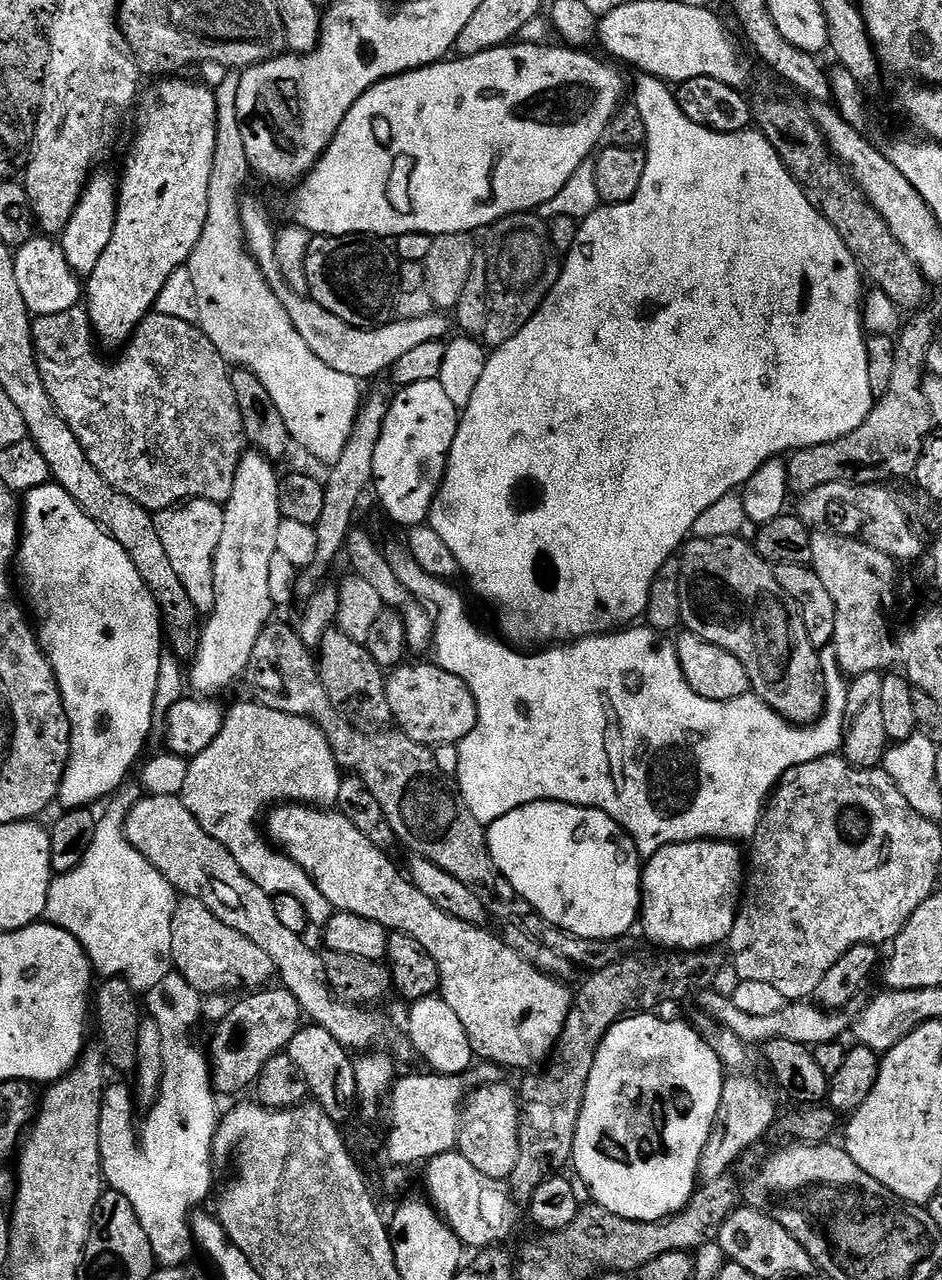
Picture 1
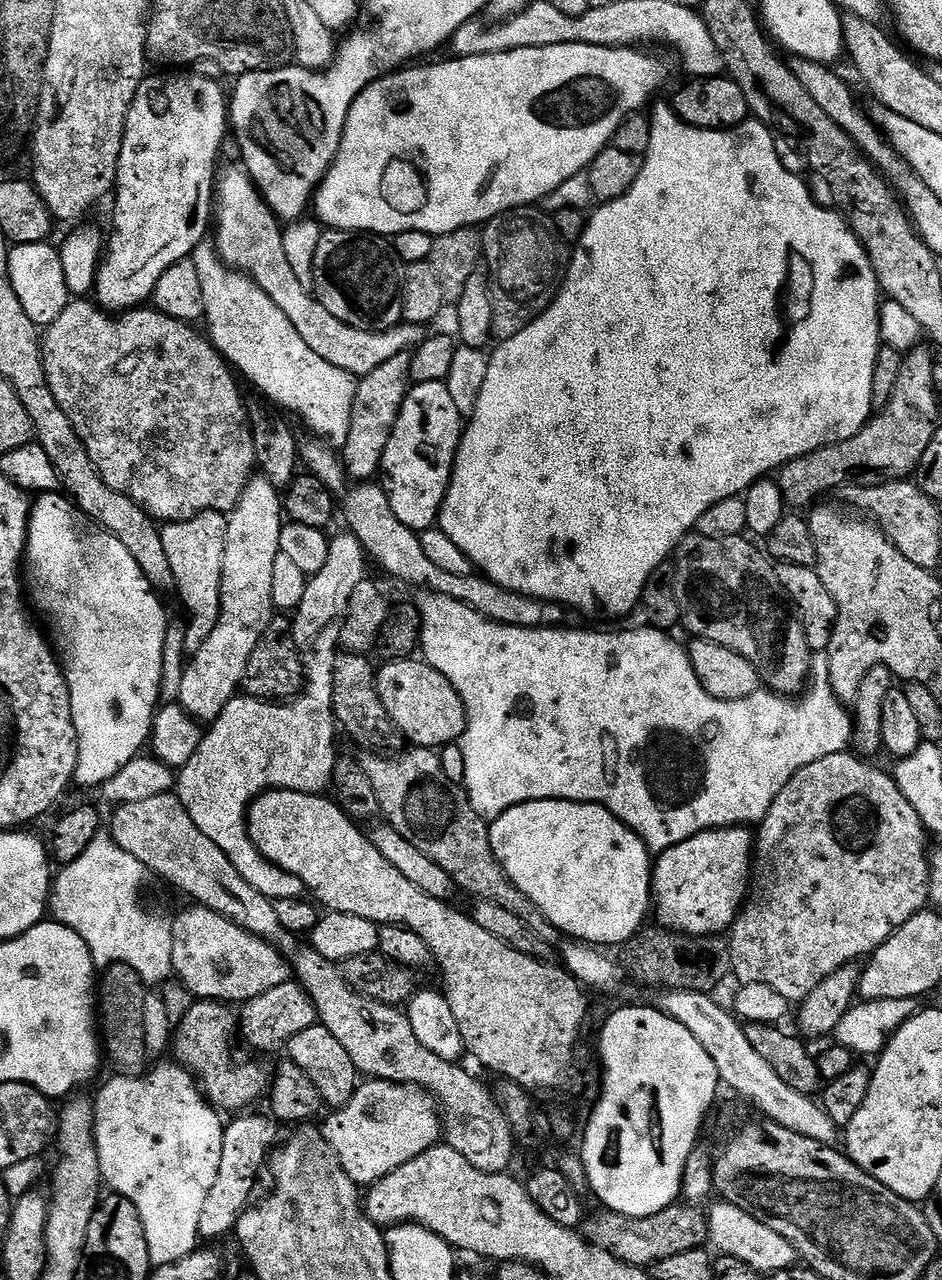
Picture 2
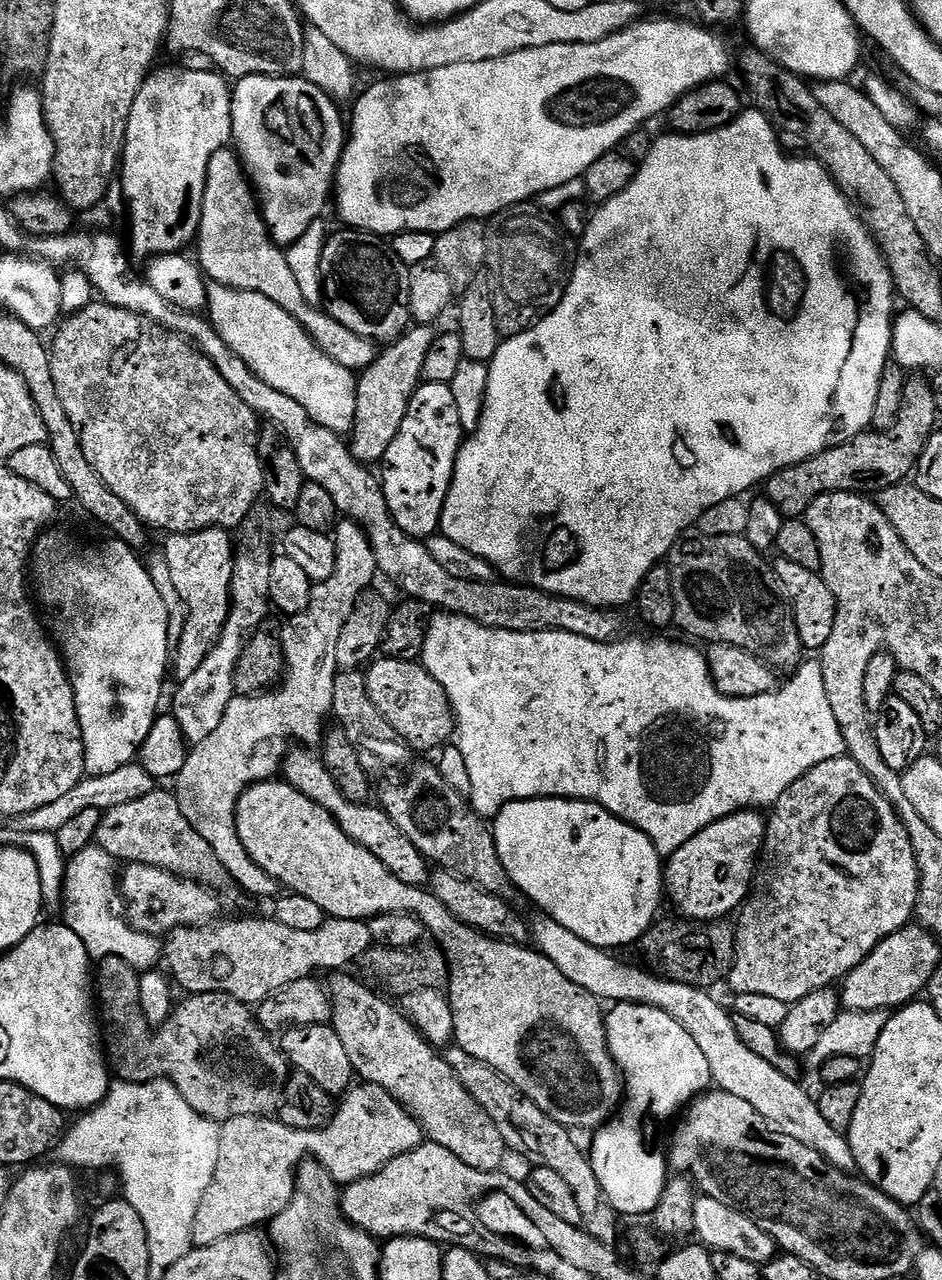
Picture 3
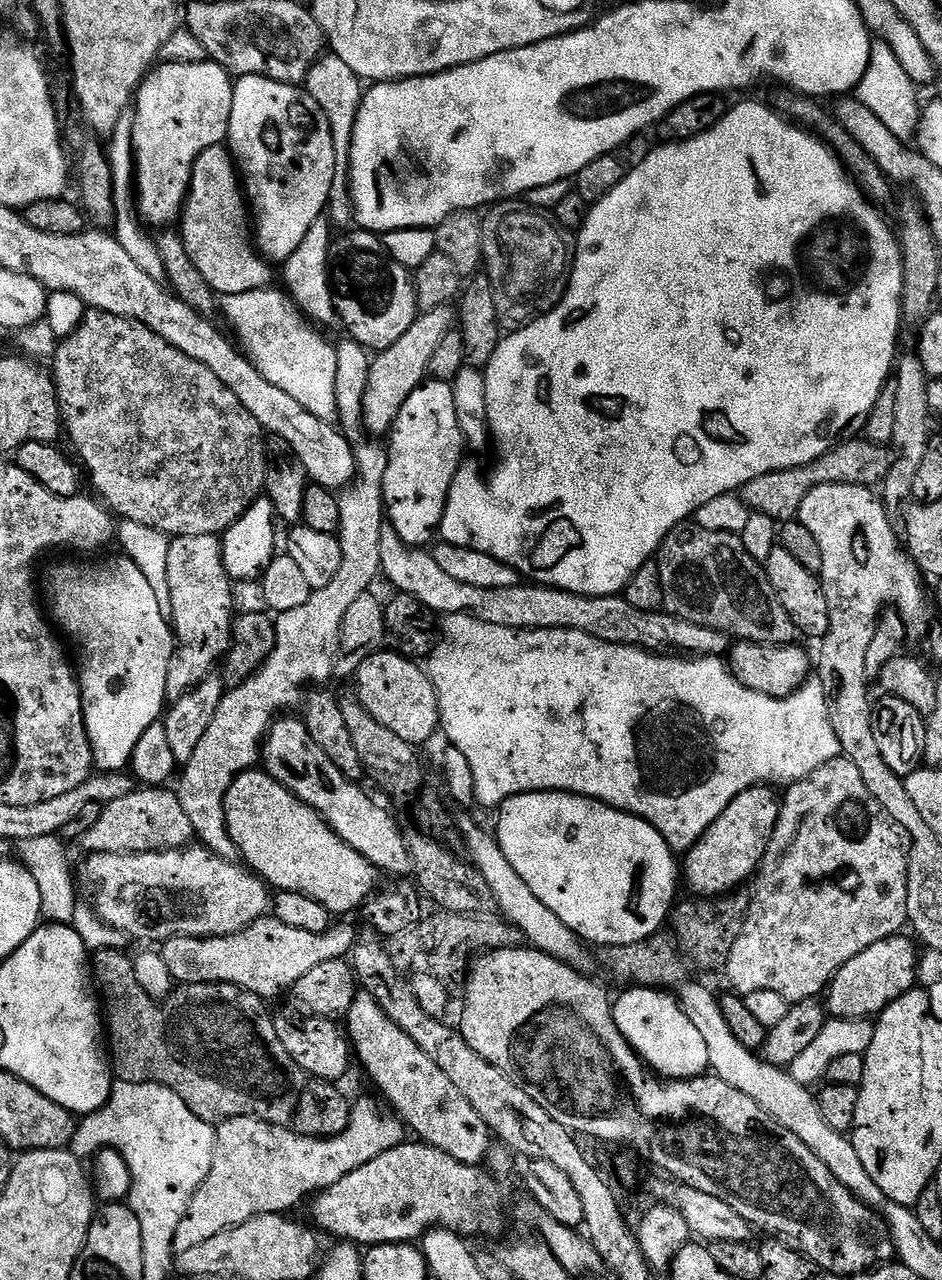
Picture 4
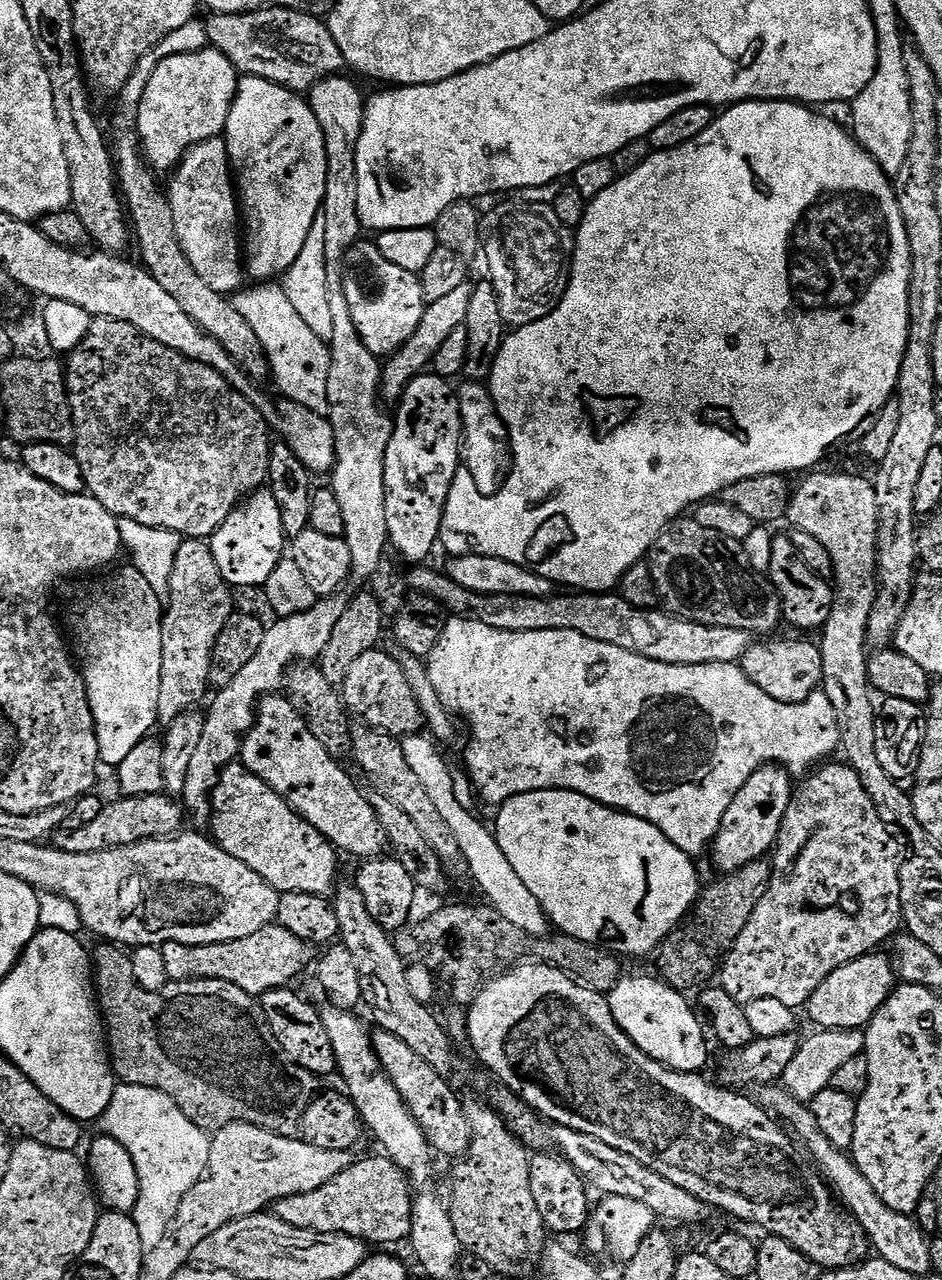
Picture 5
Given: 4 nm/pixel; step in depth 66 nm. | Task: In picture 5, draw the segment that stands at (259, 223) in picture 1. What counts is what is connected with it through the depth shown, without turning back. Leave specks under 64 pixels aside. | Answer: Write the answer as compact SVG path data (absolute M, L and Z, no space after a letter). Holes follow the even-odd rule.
M223 135L188 149L176 165L172 178L172 189L166 192L168 205L174 214L178 242L186 258L190 258L190 266L198 270L198 275L213 290L225 294L239 293L246 284L246 264L242 259L242 213L238 207L232 166L228 162L228 143Z

